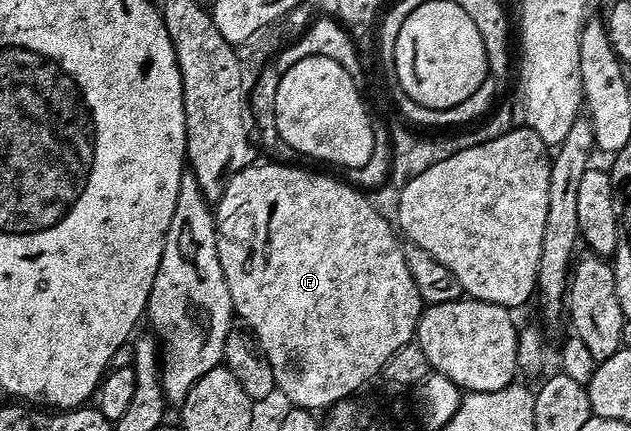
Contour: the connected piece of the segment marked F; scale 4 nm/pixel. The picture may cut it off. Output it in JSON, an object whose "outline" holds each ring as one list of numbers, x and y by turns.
{"outline":[[256,163,234,173,227,181,225,191,218,204,239,205,228,211,217,225,215,238,217,251,221,259,221,271,225,271,225,283,229,283,229,295,234,316,246,328,254,333,259,346,269,359,269,367,273,367,275,388,291,400,292,406,312,411,323,411,338,401,346,401,362,387,366,381,378,378,382,374,385,363,393,351,412,344,419,328,419,316,424,311,424,303,417,291,417,283,413,283,413,275,409,275,407,260,403,254,404,246,399,245,400,238,396,230,362,197,360,190,346,180,334,181,323,173,310,173,307,169,294,169,291,163]]}

